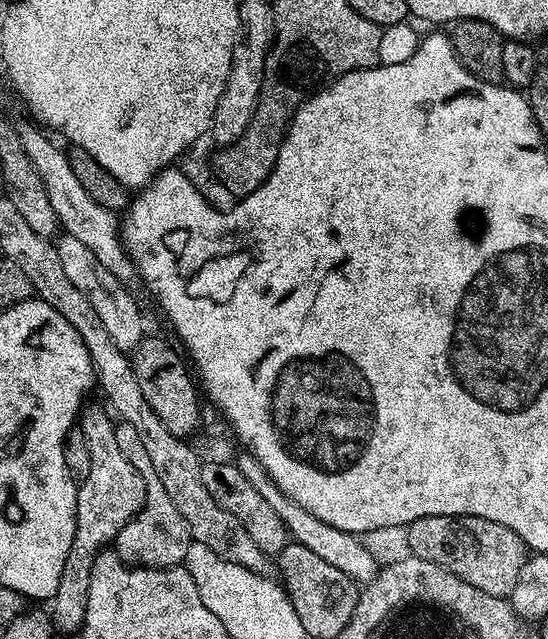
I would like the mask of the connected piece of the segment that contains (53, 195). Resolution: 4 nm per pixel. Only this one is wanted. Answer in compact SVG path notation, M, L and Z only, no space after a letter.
M36 129L23 130L22 140L26 155L30 155L30 163L34 163L46 187L46 195L50 195L50 207L54 207L59 228L67 236L86 243L86 247L90 247L90 251L98 255L98 261L114 276L125 283L131 282L132 275L134 277L134 266L124 250L124 243L120 236L121 222L117 214L111 209L102 207L102 203L90 199L86 187L78 183L78 178L75 177L68 162L67 152L63 148L60 150L50 138L43 137Z

